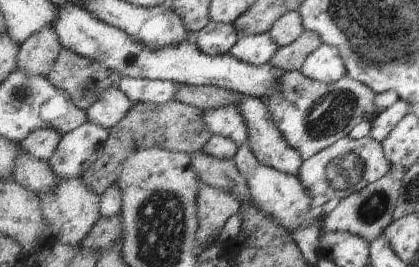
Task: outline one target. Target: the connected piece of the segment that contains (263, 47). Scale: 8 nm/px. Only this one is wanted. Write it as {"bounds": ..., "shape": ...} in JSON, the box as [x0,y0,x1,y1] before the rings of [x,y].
{"bounds":[228,33,277,66],"shape":[[[264,33],[239,38],[228,54],[250,66],[262,66],[271,61],[277,50],[269,34]]]}

